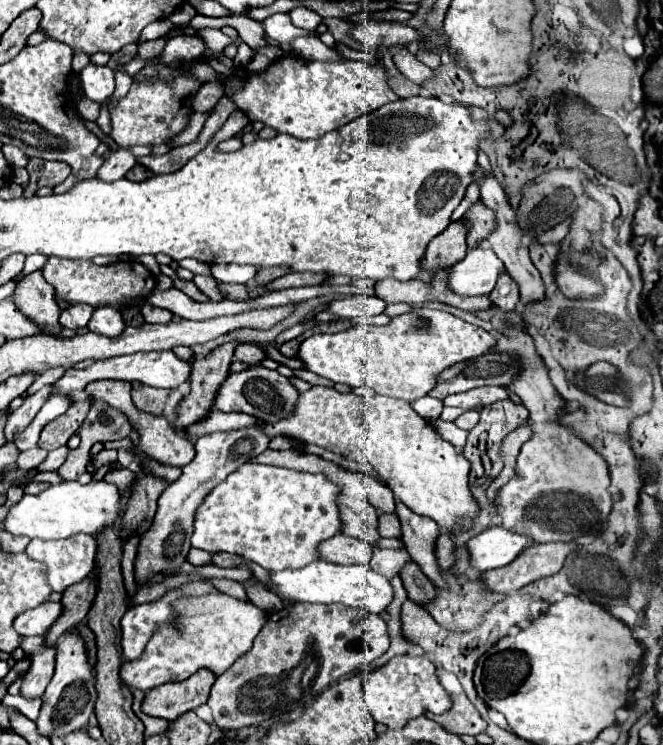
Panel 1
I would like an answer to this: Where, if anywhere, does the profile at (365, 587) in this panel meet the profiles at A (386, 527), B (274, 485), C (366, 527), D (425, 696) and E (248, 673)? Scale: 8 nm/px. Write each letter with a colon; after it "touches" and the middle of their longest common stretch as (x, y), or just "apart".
A: apart
B: touches (295, 568)
C: apart
D: apart
E: touches (349, 606)

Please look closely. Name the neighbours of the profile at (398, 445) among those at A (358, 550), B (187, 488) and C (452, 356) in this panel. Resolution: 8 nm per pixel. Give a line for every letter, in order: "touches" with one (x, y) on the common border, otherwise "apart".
A: apart
B: touches (265, 432)
C: touches (401, 399)

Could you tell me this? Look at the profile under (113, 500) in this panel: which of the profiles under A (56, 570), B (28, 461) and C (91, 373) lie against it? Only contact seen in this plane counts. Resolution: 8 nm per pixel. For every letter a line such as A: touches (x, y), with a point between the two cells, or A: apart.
A: touches (62, 538)
B: apart
C: apart

